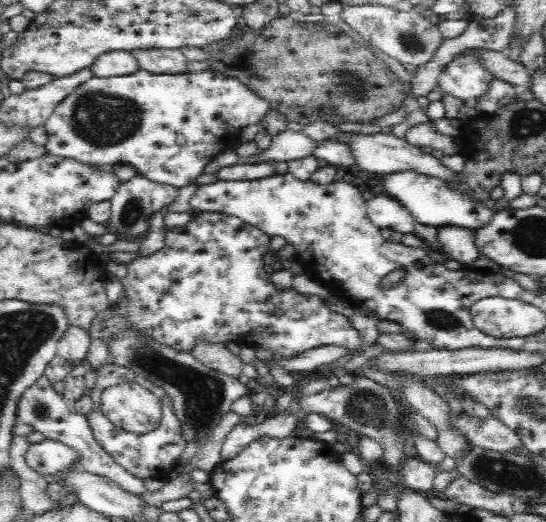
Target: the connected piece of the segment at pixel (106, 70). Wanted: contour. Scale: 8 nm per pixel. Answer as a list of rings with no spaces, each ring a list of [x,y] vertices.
[[[112,50],[101,56],[90,66],[98,78],[120,77],[132,74],[139,69],[138,61],[132,53],[124,50]]]

